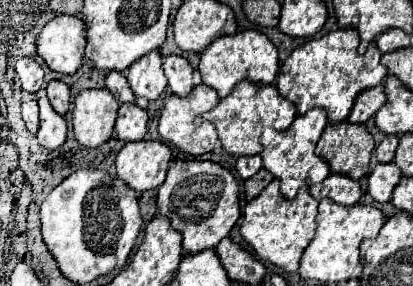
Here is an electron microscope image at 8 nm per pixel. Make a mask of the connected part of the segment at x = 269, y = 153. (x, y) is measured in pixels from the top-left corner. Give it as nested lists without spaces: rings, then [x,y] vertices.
[[[314,108],[306,112],[304,116],[298,116],[292,122],[292,126],[284,132],[278,132],[274,128],[264,128],[260,136],[260,144],[264,148],[262,150],[264,168],[270,170],[270,174],[280,180],[280,192],[286,200],[292,200],[302,186],[310,186],[310,184],[316,184],[328,178],[330,166],[320,156],[314,154],[316,142],[320,134],[324,132],[324,128],[326,128],[326,110],[322,108]]]

